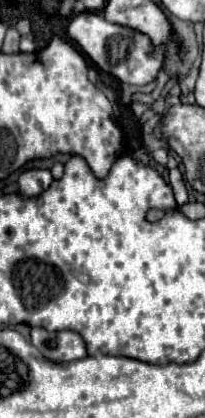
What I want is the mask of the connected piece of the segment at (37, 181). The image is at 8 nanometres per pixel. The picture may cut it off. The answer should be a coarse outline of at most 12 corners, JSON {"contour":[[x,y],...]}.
{"contour":[[47,169],[25,171],[19,177],[19,193],[37,197],[51,185]]}

